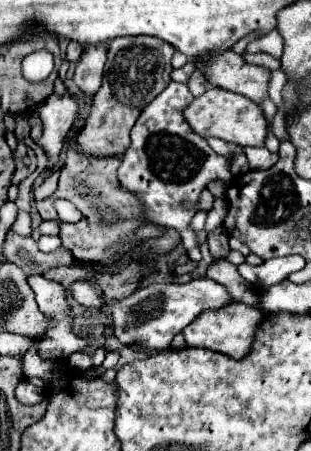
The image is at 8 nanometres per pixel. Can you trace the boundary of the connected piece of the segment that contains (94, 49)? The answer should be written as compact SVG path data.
M88 45L76 67L72 81L86 95L94 95L102 83L102 69L106 63L106 45Z

